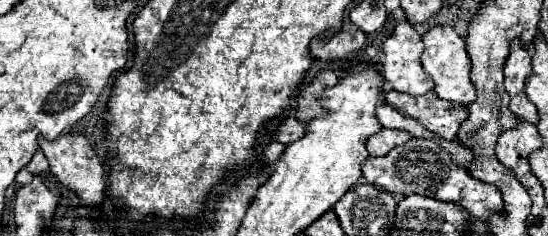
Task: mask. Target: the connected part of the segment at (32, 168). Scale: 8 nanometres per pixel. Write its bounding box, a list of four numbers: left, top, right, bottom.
[27,149,49,175]

